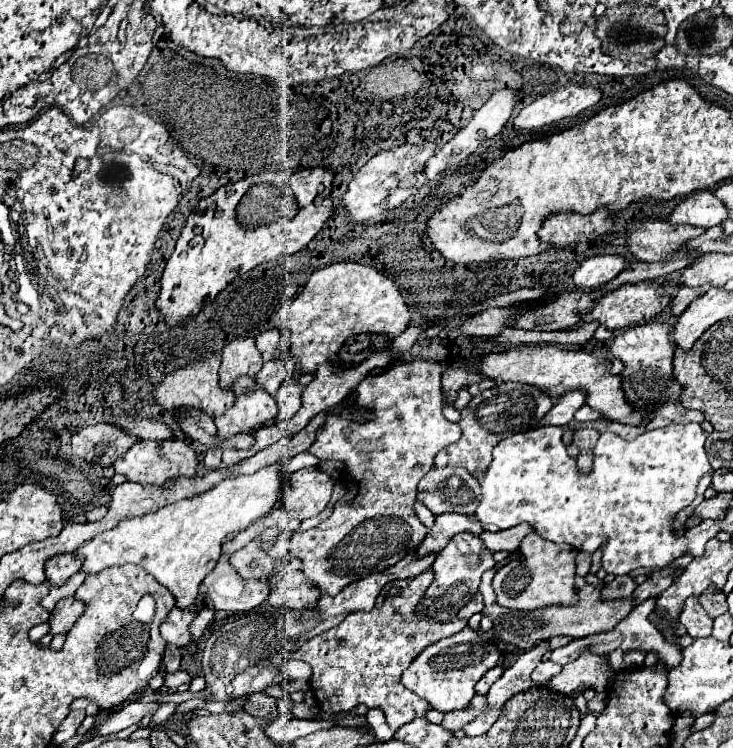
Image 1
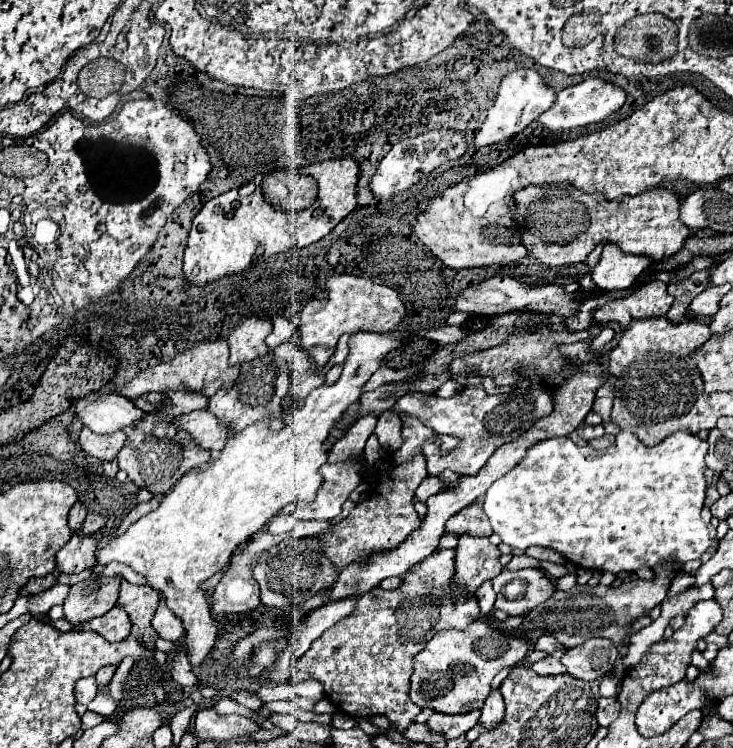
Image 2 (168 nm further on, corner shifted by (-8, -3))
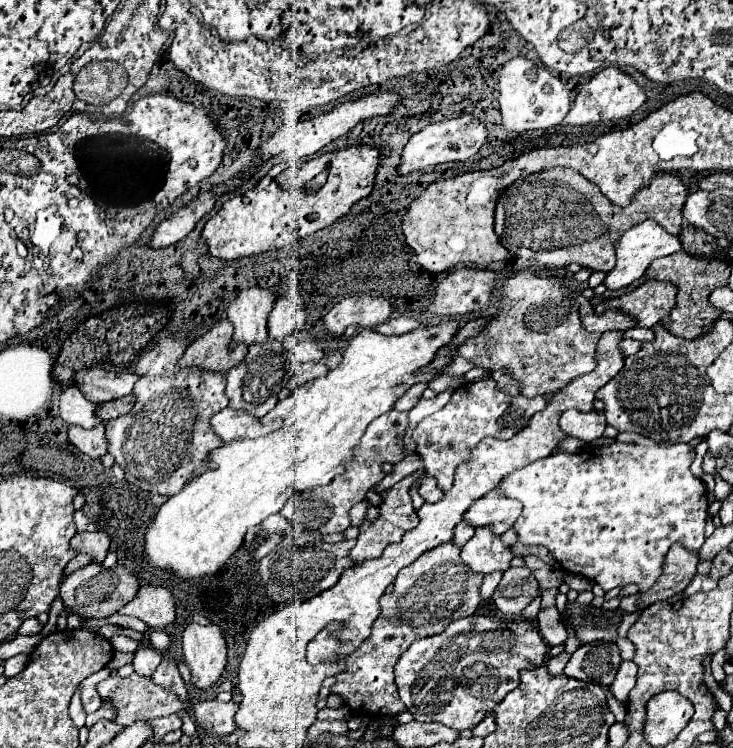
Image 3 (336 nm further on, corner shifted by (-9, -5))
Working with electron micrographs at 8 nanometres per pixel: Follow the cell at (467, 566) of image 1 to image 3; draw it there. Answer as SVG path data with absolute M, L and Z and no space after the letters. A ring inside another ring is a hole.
M483 526L477 528L475 536L461 548L461 558L473 572L489 574L495 570L505 572L513 560L513 552L489 526Z

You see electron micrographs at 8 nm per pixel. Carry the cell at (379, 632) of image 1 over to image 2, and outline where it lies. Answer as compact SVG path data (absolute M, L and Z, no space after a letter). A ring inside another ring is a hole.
M440 550L424 558L424 562L418 562L410 572L406 572L402 576L402 586L398 590L384 590L380 586L372 588L368 594L360 598L356 610L336 626L328 628L318 640L314 640L310 650L304 656L300 656L294 662L294 666L298 670L308 672L312 678L320 680L326 698L340 712L350 714L354 718L384 714L400 732L404 732L420 714L420 708L408 698L412 658L440 630L466 630L468 624L480 618L476 598L464 598L452 588L450 584L452 574L454 574L454 550Z

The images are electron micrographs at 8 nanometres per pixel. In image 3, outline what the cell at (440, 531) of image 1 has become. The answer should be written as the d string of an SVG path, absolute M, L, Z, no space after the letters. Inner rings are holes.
M493 488L469 508L463 520L473 526L491 526L495 534L503 534L515 524L519 514L521 502L507 498L501 488Z

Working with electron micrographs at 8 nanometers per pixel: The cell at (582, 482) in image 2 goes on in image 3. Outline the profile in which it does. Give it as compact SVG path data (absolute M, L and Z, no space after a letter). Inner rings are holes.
M613 442L609 446L601 446L601 448L589 448L589 450L583 450L583 452L577 452L577 454L565 454L565 452L557 452L557 454L551 454L549 458L545 460L537 460L517 472L511 472L501 484L499 488L503 488L503 492L509 496L509 498L515 498L523 504L523 512L519 516L519 520L515 522L515 530L519 534L519 542L523 544L537 544L537 546L545 546L551 556L571 574L577 574L577 576L583 576L583 578L589 578L593 582L597 582L605 592L613 590L613 588L623 588L627 584L637 584L639 588L639 594L645 594L657 580L657 576L661 574L661 568L665 564L665 556L667 556L667 550L671 548L671 544L675 542L681 542L687 550L697 550L703 546L705 542L705 536L703 536L703 530L705 530L705 522L707 522L707 488L703 488L703 482L699 478L695 478L689 470L691 462L693 462L693 456L695 452L691 450L689 444L673 444L669 448L663 448L663 446L637 446L637 444L621 444L621 442Z

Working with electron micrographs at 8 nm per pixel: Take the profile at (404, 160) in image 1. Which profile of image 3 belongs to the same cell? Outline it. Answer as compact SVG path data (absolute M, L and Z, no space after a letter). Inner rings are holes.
M465 114L465 116L457 116L457 118L449 118L449 120L431 124L427 128L423 128L421 132L417 132L409 140L409 144L403 150L403 158L401 158L403 162L401 162L399 172L401 174L409 174L411 170L415 170L413 164L421 164L421 168L427 168L427 166L437 166L437 164L451 162L451 160L467 160L473 154L477 154L479 148L485 142L487 142L485 124L479 122L477 118L473 118L471 114Z

